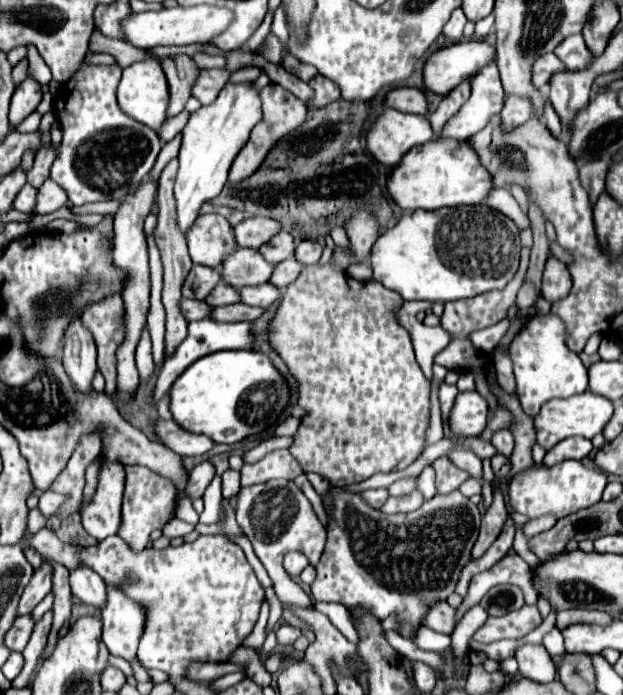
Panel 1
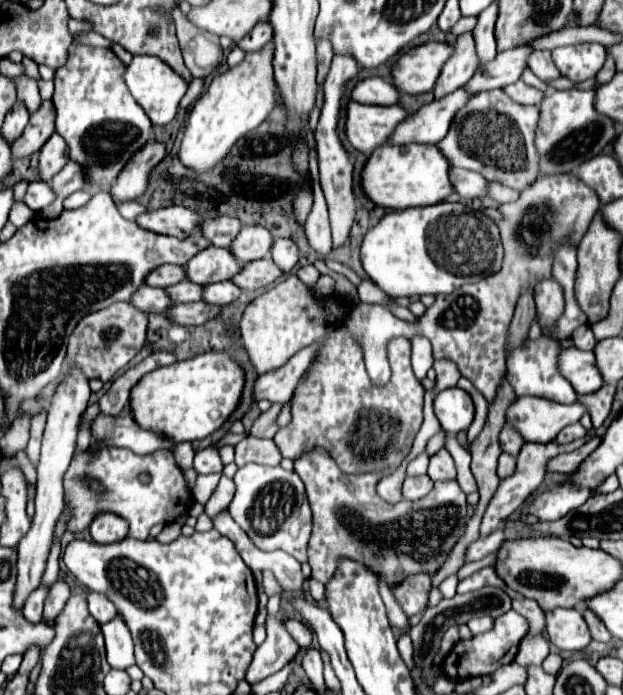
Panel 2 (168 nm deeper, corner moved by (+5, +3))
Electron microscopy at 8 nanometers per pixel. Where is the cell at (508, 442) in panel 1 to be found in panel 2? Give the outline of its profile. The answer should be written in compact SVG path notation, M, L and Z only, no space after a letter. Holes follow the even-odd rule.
M507 425L503 427L499 439L501 439L501 447L503 447L503 451L509 453L509 455L513 455L513 457L517 457L517 453L521 451L521 445L525 443L525 439L521 439L521 435L519 435L515 429L507 427Z

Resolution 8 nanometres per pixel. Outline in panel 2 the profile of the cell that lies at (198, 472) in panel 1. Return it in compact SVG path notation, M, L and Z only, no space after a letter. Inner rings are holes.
M207 447L207 449L199 451L195 455L193 467L197 469L197 473L203 473L203 475L207 475L207 473L221 473L223 471L223 463L221 463L217 447Z

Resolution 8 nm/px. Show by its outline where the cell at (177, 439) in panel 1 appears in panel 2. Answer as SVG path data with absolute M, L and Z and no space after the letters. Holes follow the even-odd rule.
M99 413L91 421L91 443L103 443L109 447L127 447L141 455L153 453L161 447L165 449L173 447L173 443L167 441L165 437L135 425L131 415L105 417L103 413Z

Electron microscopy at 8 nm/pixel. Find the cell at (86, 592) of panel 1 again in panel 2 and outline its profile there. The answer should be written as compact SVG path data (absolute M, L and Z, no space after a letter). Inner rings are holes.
M89 591L89 613L103 625L105 621L111 621L115 615L117 615L117 609L115 609L115 605L107 599L107 597L103 597L103 595L99 595L99 593L95 593L95 591Z

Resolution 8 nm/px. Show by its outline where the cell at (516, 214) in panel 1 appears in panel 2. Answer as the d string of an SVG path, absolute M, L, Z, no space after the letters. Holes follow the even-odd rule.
M451 167L449 175L451 175L451 181L453 181L455 191L457 191L461 197L473 199L473 197L485 195L487 181L485 181L485 177L481 177L481 173L465 171L465 169L461 169L461 167Z

